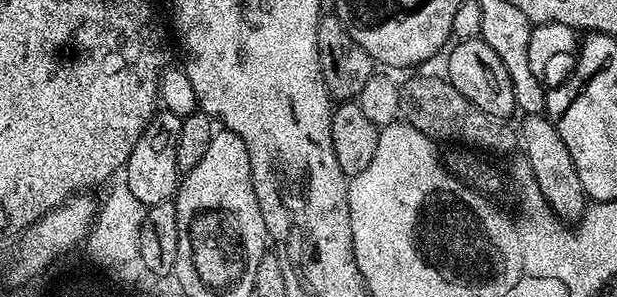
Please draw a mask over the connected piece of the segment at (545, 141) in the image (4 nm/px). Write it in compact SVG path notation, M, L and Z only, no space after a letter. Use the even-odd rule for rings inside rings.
M529 115L524 120L519 125L519 145L522 150L525 148L525 157L533 172L532 182L539 187L543 199L549 204L549 210L562 223L576 223L585 214L587 198L583 183L579 183L579 171L575 171L575 163L571 163L571 151L567 151L559 131L555 131L548 116Z

